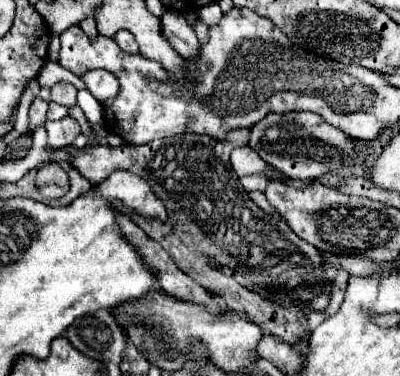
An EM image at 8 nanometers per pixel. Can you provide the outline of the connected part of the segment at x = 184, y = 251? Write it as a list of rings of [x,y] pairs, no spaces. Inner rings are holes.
[[[249,127],[245,129],[233,129],[227,133],[225,141],[211,139],[209,135],[177,135],[177,137],[167,137],[167,139],[157,139],[147,145],[131,145],[123,143],[119,147],[109,147],[109,145],[85,145],[83,149],[67,147],[73,155],[73,165],[83,173],[91,185],[101,183],[111,171],[115,169],[127,169],[133,171],[135,175],[143,177],[145,181],[151,183],[151,189],[165,201],[165,207],[169,211],[169,221],[163,225],[161,221],[143,221],[141,217],[133,217],[133,221],[151,237],[155,239],[177,263],[183,273],[187,273],[191,279],[195,279],[201,287],[205,287],[209,293],[215,293],[217,297],[223,297],[227,307],[239,313],[245,313],[253,323],[263,327],[265,333],[271,333],[275,337],[281,337],[285,343],[293,345],[299,343],[301,335],[297,329],[297,317],[307,311],[307,305],[313,297],[327,295],[331,297],[333,283],[325,281],[325,263],[319,259],[319,251],[313,245],[307,245],[303,239],[299,239],[289,225],[277,215],[267,215],[255,201],[249,199],[247,191],[239,183],[237,173],[231,167],[229,153],[235,147],[247,145],[249,143]],[[209,259],[213,259],[219,267],[211,267]],[[223,267],[231,267],[233,275],[251,275],[251,273],[267,273],[267,279],[271,279],[273,285],[265,285],[265,293],[273,299],[263,297],[257,291],[251,291],[243,285],[239,285],[233,277],[223,277]]]

